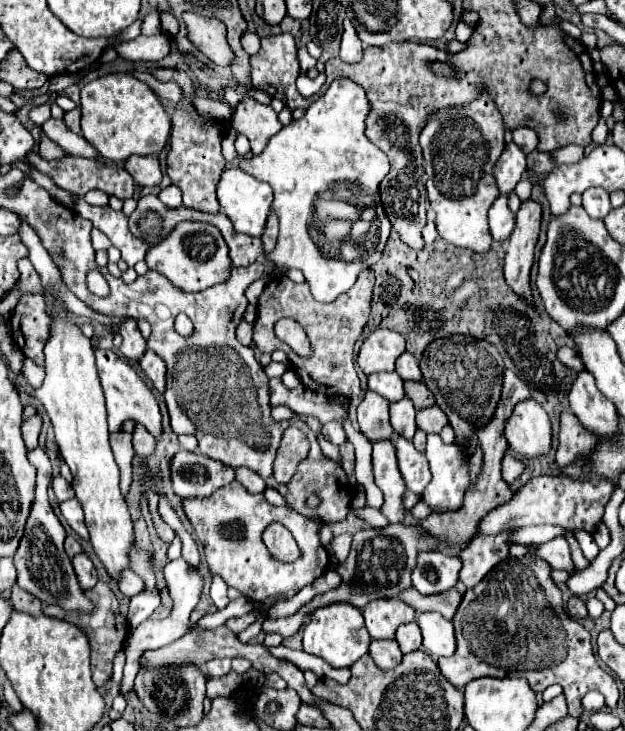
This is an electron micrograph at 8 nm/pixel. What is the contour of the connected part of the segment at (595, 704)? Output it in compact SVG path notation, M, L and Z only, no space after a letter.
M589 692L589 694L583 698L583 708L589 710L589 712L597 712L597 710L605 708L603 696L601 696L599 692Z

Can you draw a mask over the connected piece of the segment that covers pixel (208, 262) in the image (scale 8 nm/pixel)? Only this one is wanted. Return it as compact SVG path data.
M179 222L157 246L147 250L145 262L149 270L163 274L171 284L185 292L201 292L225 282L231 268L229 250L221 232L205 222Z

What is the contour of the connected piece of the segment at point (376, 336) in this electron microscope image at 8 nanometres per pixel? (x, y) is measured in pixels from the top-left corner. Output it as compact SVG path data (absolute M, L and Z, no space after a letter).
M375 330L363 342L357 362L363 372L393 372L395 360L405 352L403 336L393 330Z

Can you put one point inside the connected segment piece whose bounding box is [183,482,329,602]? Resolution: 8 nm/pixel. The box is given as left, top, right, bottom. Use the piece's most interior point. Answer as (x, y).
(229, 523)

